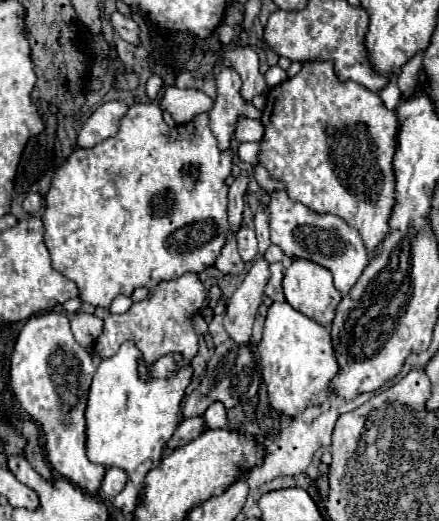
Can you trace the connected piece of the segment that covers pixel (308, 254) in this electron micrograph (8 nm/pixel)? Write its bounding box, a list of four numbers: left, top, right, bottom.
[253,165,369,295]

